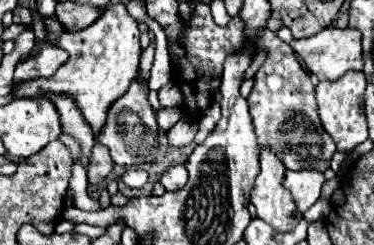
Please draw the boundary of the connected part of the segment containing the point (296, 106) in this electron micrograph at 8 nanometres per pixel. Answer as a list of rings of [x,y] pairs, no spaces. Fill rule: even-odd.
[[[268,29],[258,37],[258,49],[268,49],[268,57],[254,77],[256,85],[248,97],[248,105],[260,147],[276,151],[286,169],[316,169],[324,173],[330,167],[336,145],[318,119],[314,85],[308,73],[298,63],[292,47]]]

